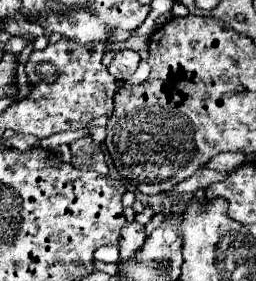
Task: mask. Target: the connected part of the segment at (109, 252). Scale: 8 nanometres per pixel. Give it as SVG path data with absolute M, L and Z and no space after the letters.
M112 245L100 247L94 257L96 257L96 261L102 261L102 263L116 263L118 261L118 247L112 247Z

